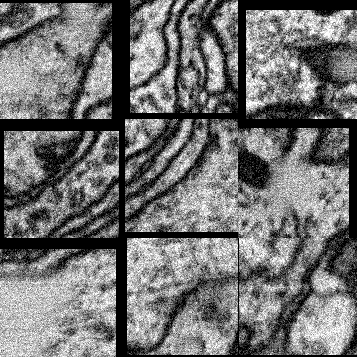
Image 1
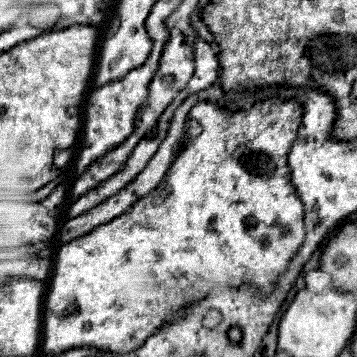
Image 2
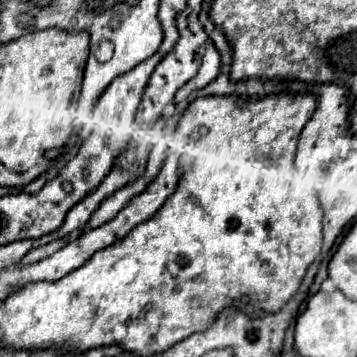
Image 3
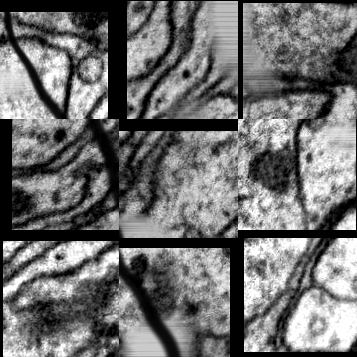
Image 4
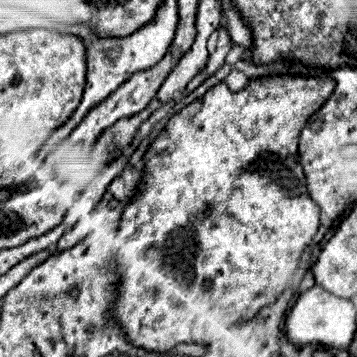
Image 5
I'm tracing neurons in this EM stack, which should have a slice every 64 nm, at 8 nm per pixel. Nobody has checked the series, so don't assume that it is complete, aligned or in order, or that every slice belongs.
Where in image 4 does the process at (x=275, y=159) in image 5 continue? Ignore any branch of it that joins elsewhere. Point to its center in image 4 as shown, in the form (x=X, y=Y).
(x=207, y=253)

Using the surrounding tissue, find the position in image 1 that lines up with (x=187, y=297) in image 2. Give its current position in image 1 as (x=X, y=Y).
(x=206, y=292)

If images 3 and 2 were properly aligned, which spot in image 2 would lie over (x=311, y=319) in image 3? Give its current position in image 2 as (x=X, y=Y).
(x=296, y=318)

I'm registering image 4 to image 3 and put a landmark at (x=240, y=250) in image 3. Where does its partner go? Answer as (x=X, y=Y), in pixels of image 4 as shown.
(x=214, y=267)

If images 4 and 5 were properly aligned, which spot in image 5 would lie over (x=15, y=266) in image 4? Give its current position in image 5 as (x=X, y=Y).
(x=13, y=277)

